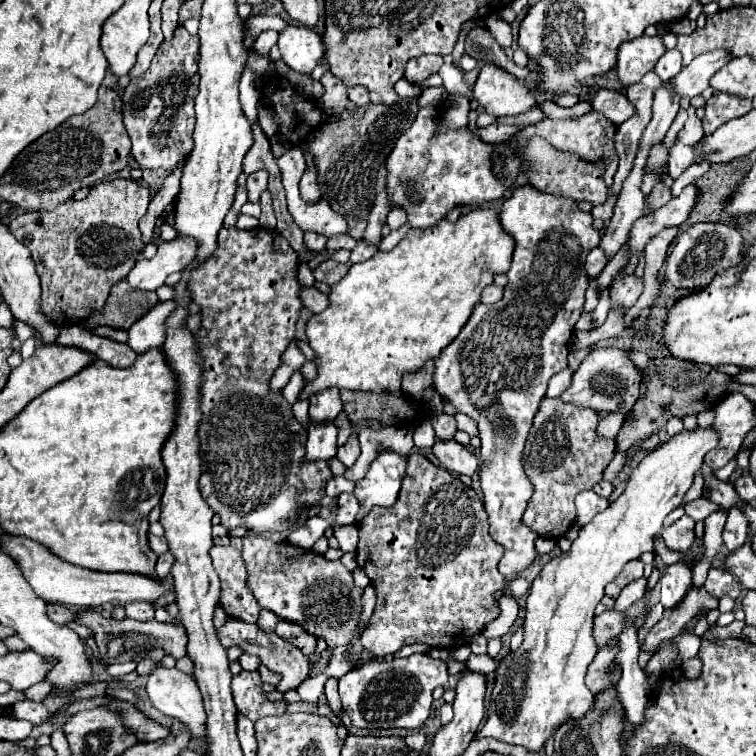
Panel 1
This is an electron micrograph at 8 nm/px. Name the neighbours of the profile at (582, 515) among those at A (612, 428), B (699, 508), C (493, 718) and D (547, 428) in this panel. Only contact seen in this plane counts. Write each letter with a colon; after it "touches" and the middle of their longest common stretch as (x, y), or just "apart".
A: apart
B: apart
C: touches (595, 514)
D: touches (575, 504)

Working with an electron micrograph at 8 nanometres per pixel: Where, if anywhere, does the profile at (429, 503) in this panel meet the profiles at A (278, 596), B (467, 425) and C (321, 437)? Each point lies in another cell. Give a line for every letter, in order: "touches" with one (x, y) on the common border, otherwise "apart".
A: touches (360, 640)
B: apart
C: apart

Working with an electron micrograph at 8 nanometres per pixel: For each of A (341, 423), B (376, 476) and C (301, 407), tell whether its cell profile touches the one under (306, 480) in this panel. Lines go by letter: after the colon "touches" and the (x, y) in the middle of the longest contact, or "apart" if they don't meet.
A: apart
B: apart
C: touches (296, 419)

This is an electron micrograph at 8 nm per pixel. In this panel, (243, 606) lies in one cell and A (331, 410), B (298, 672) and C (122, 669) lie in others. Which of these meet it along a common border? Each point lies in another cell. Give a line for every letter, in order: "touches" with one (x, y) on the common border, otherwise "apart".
A: apart
B: touches (241, 619)
C: apart

